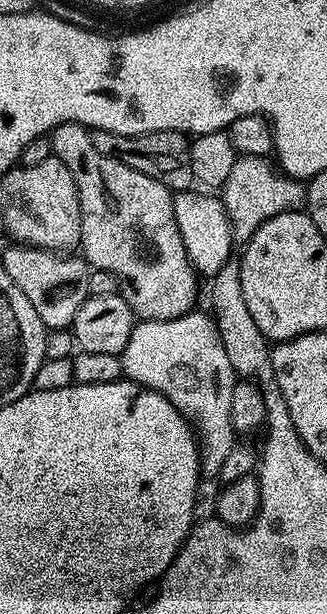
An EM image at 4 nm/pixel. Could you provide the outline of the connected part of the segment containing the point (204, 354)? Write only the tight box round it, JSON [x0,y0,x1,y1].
[121,311,237,481]

